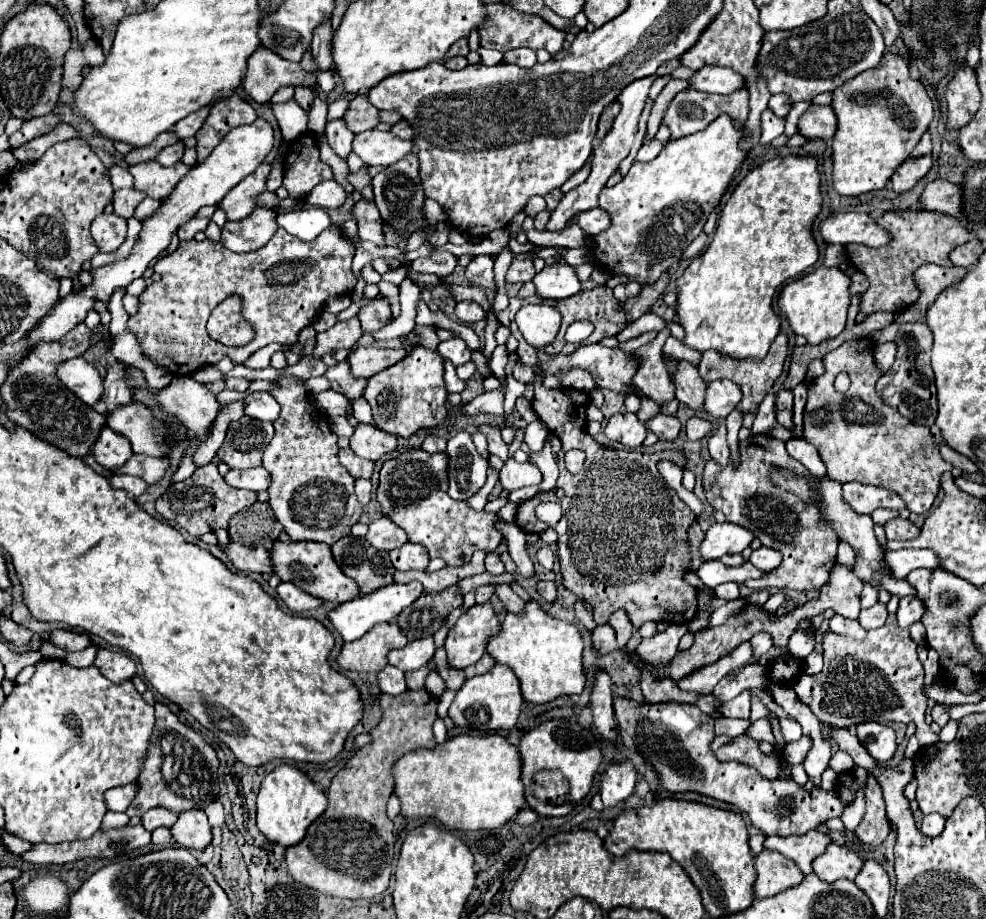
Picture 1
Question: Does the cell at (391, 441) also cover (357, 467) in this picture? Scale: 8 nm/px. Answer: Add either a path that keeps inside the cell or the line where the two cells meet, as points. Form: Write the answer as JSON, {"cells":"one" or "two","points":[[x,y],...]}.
{"cells":"two","points":[[350,447],[351,450],[353,450],[353,452],[355,452],[355,454],[358,457],[366,458],[367,460],[372,460],[374,463]]}

